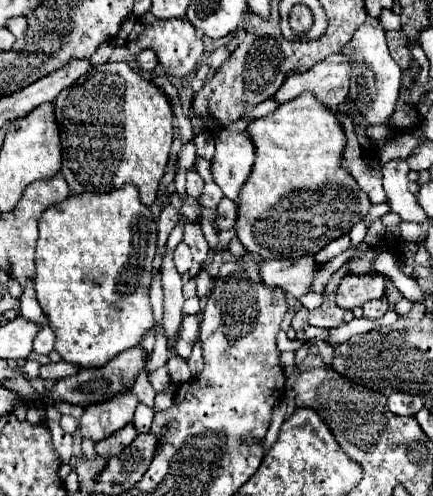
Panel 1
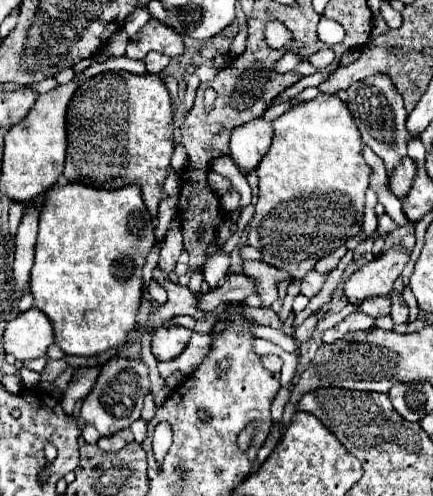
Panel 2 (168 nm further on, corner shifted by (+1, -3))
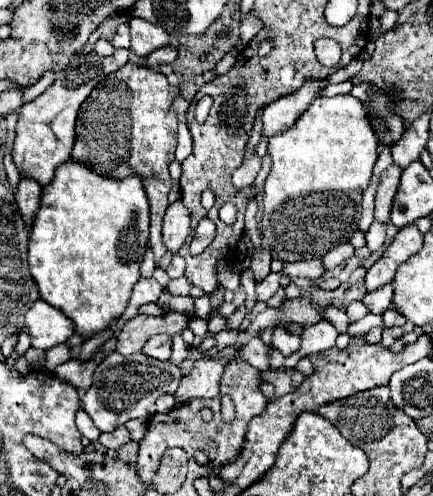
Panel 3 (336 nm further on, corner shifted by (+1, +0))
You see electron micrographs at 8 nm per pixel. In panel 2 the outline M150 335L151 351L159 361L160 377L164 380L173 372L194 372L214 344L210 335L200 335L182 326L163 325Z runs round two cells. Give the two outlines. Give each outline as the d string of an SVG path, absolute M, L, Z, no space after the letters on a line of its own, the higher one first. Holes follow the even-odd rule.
M161 326L150 333L151 351L159 362L170 361L186 349L194 335L192 329L182 326Z
M194 333L189 340L186 349L183 349L180 355L177 355L170 361L163 361L158 363L160 377L164 380L173 372L187 372L192 373L201 365L204 357L210 353L210 348L214 344L210 335L200 335Z

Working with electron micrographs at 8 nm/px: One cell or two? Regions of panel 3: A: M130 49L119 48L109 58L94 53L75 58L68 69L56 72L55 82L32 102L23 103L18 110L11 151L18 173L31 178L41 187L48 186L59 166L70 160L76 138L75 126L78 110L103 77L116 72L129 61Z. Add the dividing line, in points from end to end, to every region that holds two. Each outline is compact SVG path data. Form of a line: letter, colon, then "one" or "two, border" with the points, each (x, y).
A: one

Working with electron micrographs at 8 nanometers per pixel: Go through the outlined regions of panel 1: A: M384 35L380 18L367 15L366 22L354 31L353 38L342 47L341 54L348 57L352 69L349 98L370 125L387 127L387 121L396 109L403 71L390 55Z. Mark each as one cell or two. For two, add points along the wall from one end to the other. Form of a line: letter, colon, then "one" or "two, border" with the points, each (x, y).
A: one

